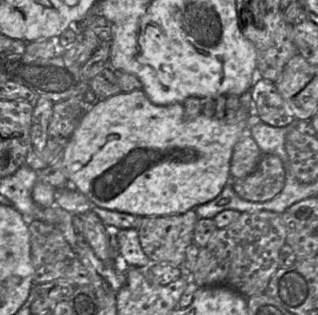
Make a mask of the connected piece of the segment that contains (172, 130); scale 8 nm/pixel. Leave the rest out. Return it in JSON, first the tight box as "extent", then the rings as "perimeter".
{"extent":[63,88,259,217],"perimeter":[[[142,88],[131,92],[121,92],[105,100],[96,101],[95,104],[83,113],[63,148],[63,165],[70,185],[101,208],[141,217],[184,214],[190,209],[213,200],[221,193],[225,185],[232,179],[230,175],[230,161],[234,145],[241,137],[250,135],[251,127],[259,121],[257,115],[250,115],[243,108],[239,108],[235,116],[230,119],[218,119],[214,116],[208,117],[201,113],[194,119],[187,119],[184,115],[182,103],[174,103],[167,106],[155,105],[148,99]]]}

